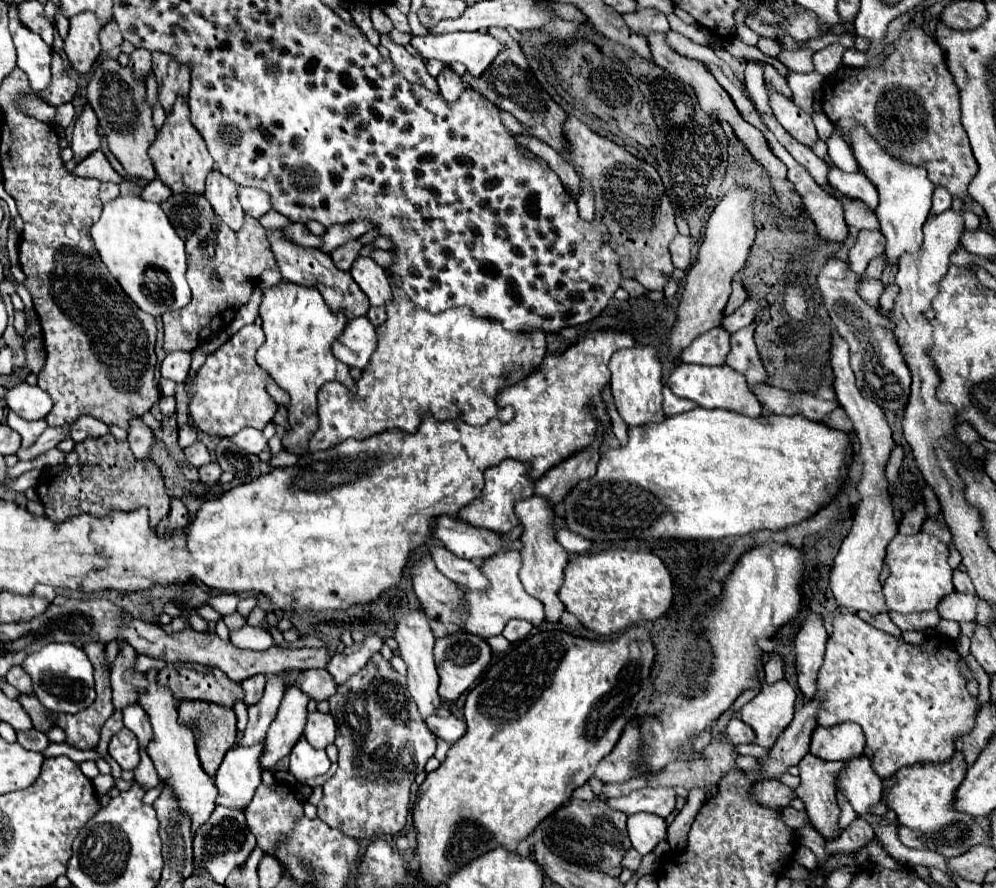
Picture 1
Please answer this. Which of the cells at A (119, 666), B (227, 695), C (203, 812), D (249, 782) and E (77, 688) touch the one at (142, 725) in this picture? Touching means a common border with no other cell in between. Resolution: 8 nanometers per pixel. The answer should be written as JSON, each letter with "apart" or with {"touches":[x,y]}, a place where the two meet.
{"A":{"touches":[128,705]},"B":"apart","C":{"touches":[147,720]},"D":"apart","E":"apart"}

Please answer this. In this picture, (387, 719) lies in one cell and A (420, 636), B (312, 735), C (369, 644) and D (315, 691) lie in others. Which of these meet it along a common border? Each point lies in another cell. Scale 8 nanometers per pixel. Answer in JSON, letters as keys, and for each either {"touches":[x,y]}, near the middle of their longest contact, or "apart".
{"A":{"touches":[414,699]},"B":{"touches":[335,726]},"C":{"touches":[360,670]},"D":{"touches":[334,694]}}

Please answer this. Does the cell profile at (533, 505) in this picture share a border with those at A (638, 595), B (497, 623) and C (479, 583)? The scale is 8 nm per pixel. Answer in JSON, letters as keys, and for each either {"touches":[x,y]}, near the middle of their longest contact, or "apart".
{"A":{"touches":[562,584]},"B":{"touches":[524,586]},"C":"apart"}

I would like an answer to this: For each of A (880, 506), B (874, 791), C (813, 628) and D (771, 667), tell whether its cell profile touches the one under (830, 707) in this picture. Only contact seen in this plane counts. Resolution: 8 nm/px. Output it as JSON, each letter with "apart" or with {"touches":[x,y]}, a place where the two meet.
{"A":{"touches":[848,610]},"B":{"touches":[871,766]},"C":{"touches":[820,668]},"D":"apart"}

